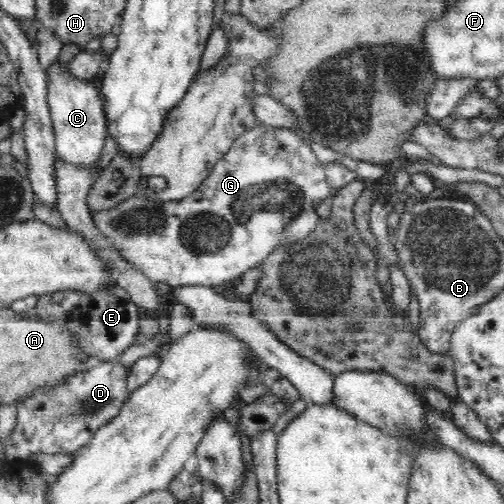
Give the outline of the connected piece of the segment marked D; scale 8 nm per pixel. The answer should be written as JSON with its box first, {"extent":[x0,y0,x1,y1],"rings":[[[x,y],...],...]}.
{"extent":[2,359,130,462],"rings":[[[110,359],[97,362],[95,367],[87,371],[80,372],[74,377],[67,378],[68,384],[64,381],[62,386],[56,385],[52,394],[44,394],[44,389],[40,389],[38,394],[32,394],[30,397],[24,397],[17,407],[17,419],[12,434],[2,441],[4,448],[5,462],[33,457],[35,454],[71,454],[80,447],[87,445],[94,431],[97,431],[102,425],[111,421],[122,408],[122,405],[128,400],[130,391],[128,391],[128,374],[130,369],[126,369],[118,359]]]}

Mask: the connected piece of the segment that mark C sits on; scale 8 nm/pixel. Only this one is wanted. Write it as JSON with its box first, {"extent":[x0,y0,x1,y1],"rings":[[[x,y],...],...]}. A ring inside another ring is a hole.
{"extent":[46,60,108,172],"rings":[[[56,60],[46,73],[49,91],[48,106],[54,123],[55,152],[60,160],[74,167],[87,168],[96,172],[103,152],[102,148],[108,139],[101,92],[98,92],[96,86],[88,81],[76,81],[76,78],[65,70],[65,65]]]}

